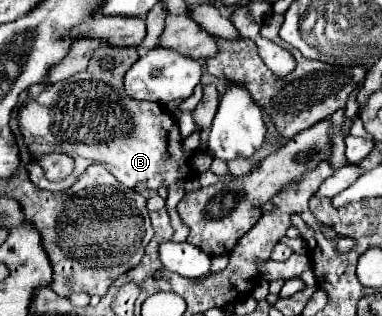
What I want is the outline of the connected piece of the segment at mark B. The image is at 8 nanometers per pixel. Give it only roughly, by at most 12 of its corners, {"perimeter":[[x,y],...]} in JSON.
{"perimeter":[[134,47],[114,71],[46,85],[42,141],[100,159],[136,191],[190,177],[178,123],[124,93]]}

